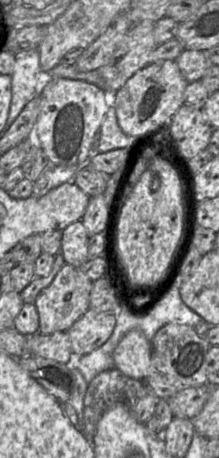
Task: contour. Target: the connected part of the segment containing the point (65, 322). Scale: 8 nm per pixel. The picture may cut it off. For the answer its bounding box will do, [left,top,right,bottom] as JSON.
[33,264,93,335]

